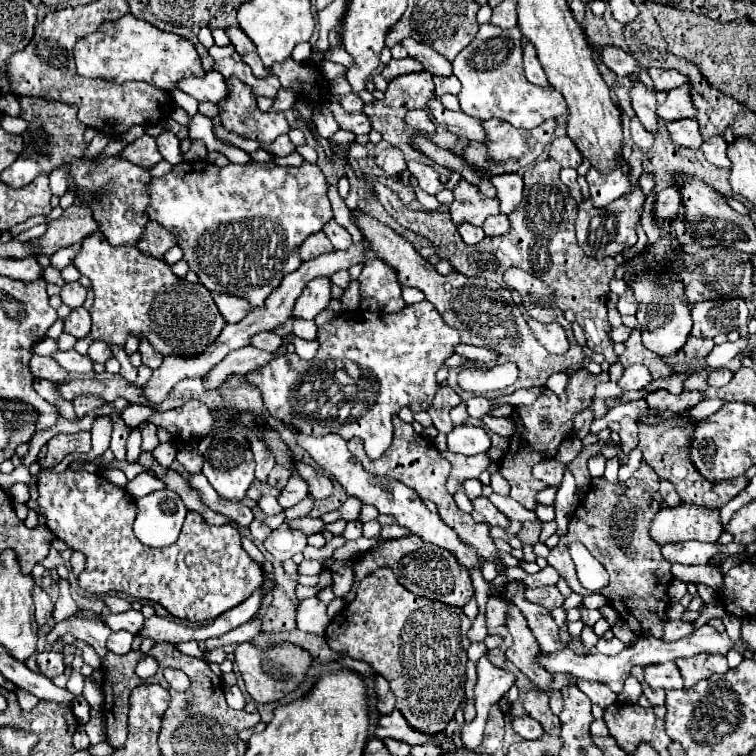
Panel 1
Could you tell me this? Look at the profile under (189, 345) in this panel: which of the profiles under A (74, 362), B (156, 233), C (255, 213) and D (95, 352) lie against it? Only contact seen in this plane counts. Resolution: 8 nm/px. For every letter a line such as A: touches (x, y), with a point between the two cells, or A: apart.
A: touches (79, 352)
B: touches (148, 253)
C: touches (205, 286)
D: touches (98, 340)

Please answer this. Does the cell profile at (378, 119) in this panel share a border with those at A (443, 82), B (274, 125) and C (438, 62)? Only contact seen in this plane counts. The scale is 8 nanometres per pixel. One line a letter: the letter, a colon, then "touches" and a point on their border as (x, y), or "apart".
A: touches (434, 86)
B: apart
C: touches (428, 71)

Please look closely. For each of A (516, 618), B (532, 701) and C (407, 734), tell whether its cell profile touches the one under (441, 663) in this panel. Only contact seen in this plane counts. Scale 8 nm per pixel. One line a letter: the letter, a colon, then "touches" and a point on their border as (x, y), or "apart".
A: apart
B: apart
C: touches (414, 725)

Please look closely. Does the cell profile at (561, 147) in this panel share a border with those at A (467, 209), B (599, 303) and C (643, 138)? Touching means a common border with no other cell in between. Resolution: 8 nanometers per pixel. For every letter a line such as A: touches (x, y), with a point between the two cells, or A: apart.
A: apart
B: touches (556, 161)
C: apart

